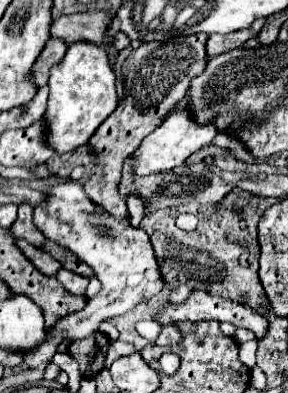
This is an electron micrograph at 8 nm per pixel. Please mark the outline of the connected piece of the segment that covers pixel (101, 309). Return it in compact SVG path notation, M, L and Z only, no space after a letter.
M58 185L52 191L48 191L48 201L34 207L34 225L46 235L46 239L66 247L68 251L78 255L78 259L88 263L94 269L96 277L102 281L102 291L96 297L92 297L82 311L70 313L70 315L62 317L62 321L58 321L58 325L54 325L54 329L46 329L46 339L50 339L54 335L62 335L68 341L86 339L96 333L100 323L104 323L106 319L124 315L126 311L134 309L144 299L150 299L152 295L160 293L166 285L160 265L158 265L158 259L154 255L150 237L146 237L146 231L142 227L132 227L132 223L128 219L118 219L112 213L104 213L104 209L100 205L94 205L90 199L86 199L82 185Z

